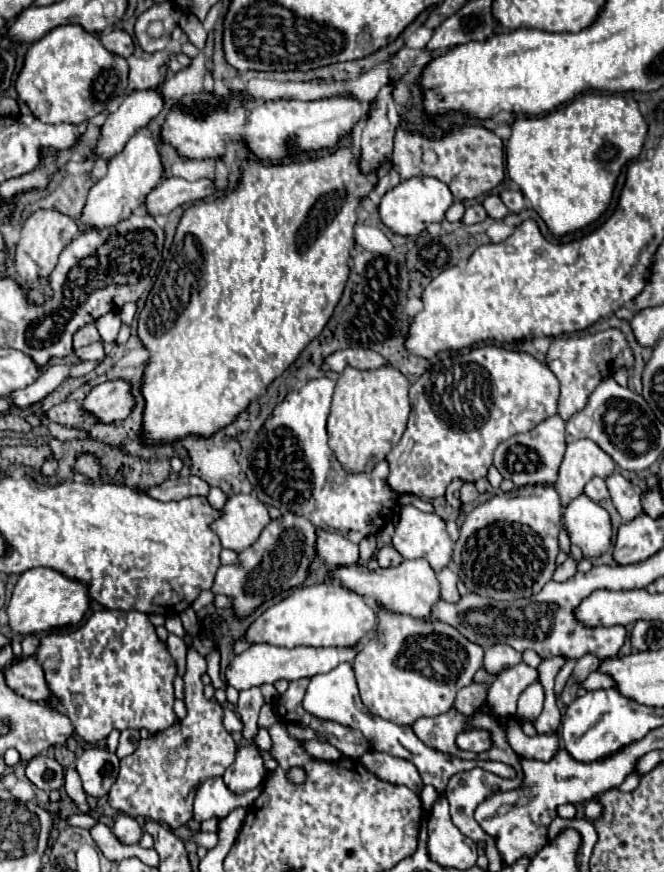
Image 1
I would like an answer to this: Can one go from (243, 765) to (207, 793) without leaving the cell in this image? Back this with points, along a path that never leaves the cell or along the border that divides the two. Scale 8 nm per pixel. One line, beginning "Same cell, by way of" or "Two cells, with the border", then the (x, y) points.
Two cells, with the border (223, 777), (227, 787), (237, 795), (262, 786)

